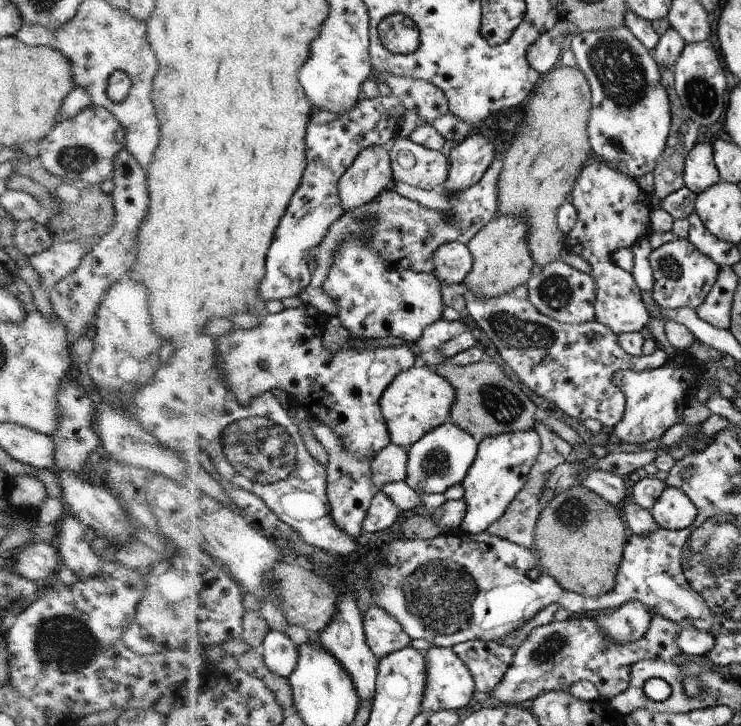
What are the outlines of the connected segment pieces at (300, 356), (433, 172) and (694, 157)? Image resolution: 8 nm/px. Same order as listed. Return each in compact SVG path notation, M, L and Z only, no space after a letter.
M303 303L300 307L285 309L281 313L265 313L264 322L262 322L260 328L240 329L230 325L233 328L232 332L223 333L220 338L216 339L218 349L220 350L220 368L226 372L226 378L228 378L228 382L230 382L232 390L238 394L238 397L242 402L249 403L254 398L258 398L258 396L266 394L271 390L285 390L288 395L296 398L296 404L298 404L298 407L296 407L297 409L303 408L309 414L309 418L321 417L321 421L324 422L324 424L332 426L332 428L342 436L346 448L348 448L352 454L356 454L356 456L362 458L362 460L364 460L364 458L366 458L366 460L374 460L384 448L388 448L388 446L393 443L390 428L383 412L382 400L384 393L395 383L395 380L398 379L404 371L410 370L413 366L421 363L420 356L416 356L416 352L414 352L410 346L407 346L406 343L396 342L393 346L380 346L380 348L376 348L376 346L366 346L368 339L360 338L360 336L351 337L340 350L332 353L332 351L327 350L324 346L324 331L326 324L324 324L324 318L322 318L320 322L317 322L318 316L324 316L324 313L320 313L322 312L318 310L316 306L309 306L308 304Z
M398 136L391 144L395 180L417 186L417 190L434 190L450 174L450 160L440 151L416 144L412 137Z
M696 143L684 160L684 187L697 195L707 191L721 180L715 165L715 149L712 143Z

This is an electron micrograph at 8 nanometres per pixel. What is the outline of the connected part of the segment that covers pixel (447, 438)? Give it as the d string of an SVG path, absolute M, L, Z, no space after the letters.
M448 420L446 423L436 427L435 431L424 436L419 443L409 448L410 464L408 470L408 484L418 492L424 494L442 494L448 488L462 484L467 472L475 462L479 445L471 433L464 432L454 423Z

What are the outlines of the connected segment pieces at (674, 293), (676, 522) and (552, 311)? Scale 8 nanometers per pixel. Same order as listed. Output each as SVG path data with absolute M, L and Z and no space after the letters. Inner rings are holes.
M687 238L672 240L654 249L650 253L649 263L655 281L648 299L654 300L664 310L688 306L697 309L706 302L722 268L711 257L704 256Z
M667 486L649 510L658 525L666 530L682 530L692 526L697 508L687 494L676 486Z
M561 258L552 260L528 280L529 301L534 308L561 323L580 324L595 320L596 282L588 273L578 271Z

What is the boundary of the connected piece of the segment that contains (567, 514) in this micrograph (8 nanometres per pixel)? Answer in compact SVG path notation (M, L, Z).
M582 485L572 486L564 492L554 494L551 502L543 510L535 529L536 552L543 570L559 581L570 592L598 598L615 588L618 566L622 566L624 544L626 544L626 526L618 508L608 504L604 497Z

